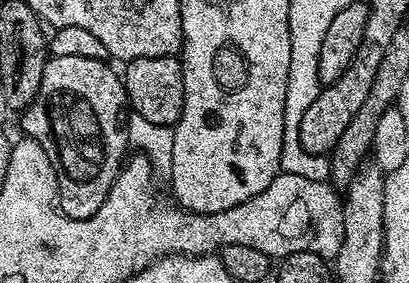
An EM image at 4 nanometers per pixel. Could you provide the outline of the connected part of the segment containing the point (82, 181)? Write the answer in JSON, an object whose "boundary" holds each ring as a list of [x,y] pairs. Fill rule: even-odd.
{"boundary":[[[61,55],[60,57],[50,56],[45,62],[45,70],[43,71],[43,83],[39,83],[39,95],[32,101],[28,109],[24,110],[21,121],[21,133],[31,139],[39,139],[42,143],[43,151],[47,155],[47,159],[51,159],[53,170],[57,173],[59,184],[67,187],[67,193],[57,193],[57,197],[71,197],[71,209],[69,207],[61,207],[61,212],[65,216],[75,219],[76,221],[85,221],[89,217],[93,217],[99,211],[99,207],[103,207],[105,200],[109,198],[109,188],[117,182],[117,174],[121,172],[123,162],[126,160],[127,152],[127,108],[125,104],[130,104],[131,98],[127,92],[127,85],[124,80],[117,78],[115,70],[109,66],[104,60],[95,58],[84,58],[81,55]]]}

